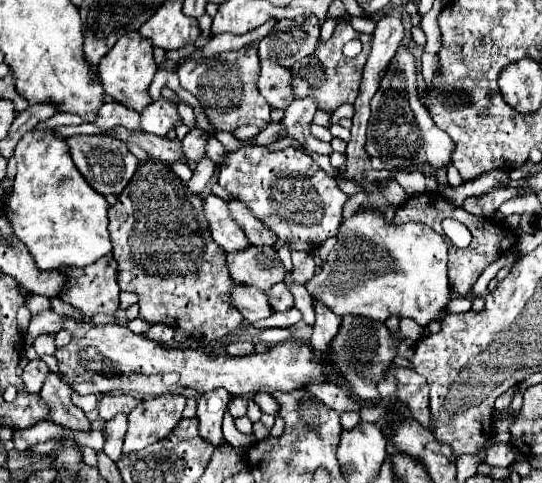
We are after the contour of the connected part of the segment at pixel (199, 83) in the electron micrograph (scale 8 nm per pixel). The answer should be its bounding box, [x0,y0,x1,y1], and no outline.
[177,45,271,131]

